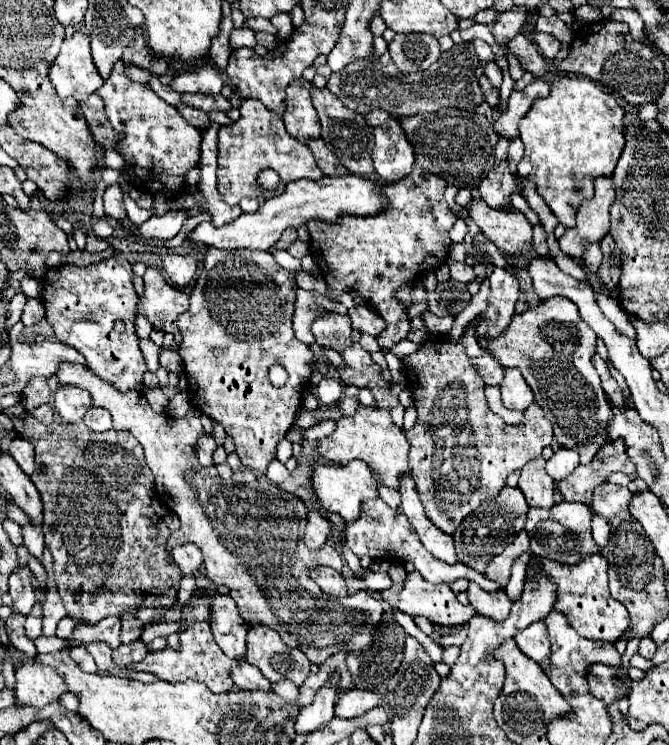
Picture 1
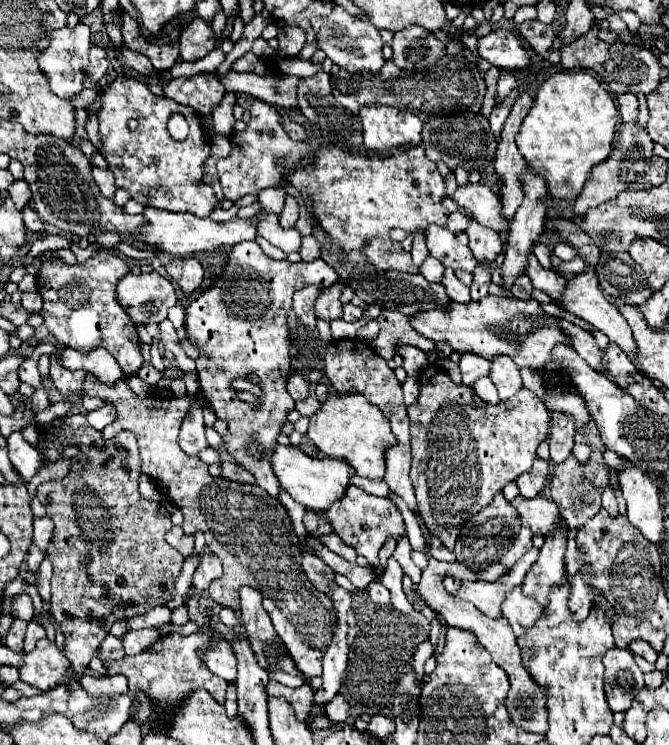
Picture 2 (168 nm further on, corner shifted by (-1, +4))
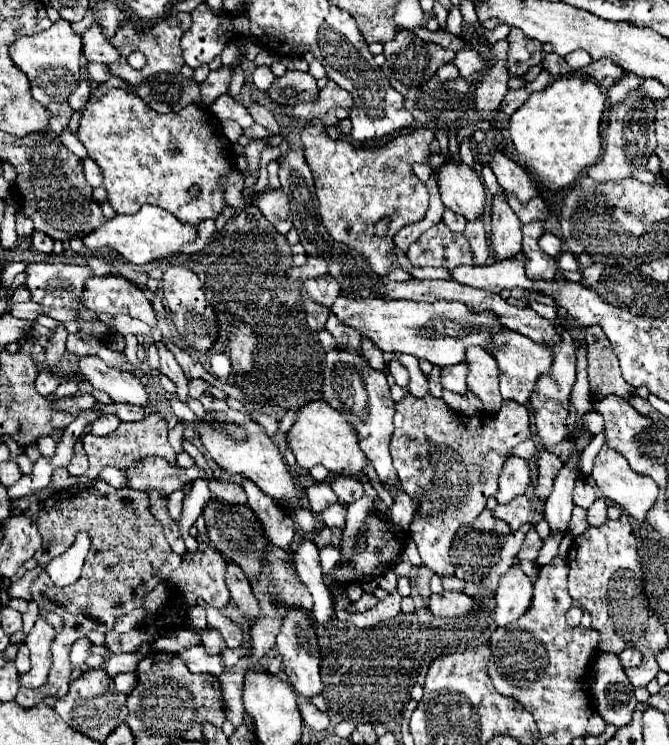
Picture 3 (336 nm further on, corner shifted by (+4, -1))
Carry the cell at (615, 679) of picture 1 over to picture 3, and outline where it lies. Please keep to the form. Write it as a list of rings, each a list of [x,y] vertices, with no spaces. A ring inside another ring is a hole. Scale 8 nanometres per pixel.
[[[617,654],[597,656],[597,662],[593,664],[591,694],[595,698],[597,714],[607,724],[621,728],[631,722],[637,700]]]

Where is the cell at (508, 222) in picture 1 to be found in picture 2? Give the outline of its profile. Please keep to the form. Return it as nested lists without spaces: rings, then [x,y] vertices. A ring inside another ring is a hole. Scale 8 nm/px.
[[[478,183],[478,185],[466,185],[466,187],[458,187],[454,193],[454,201],[472,211],[474,219],[484,225],[490,227],[494,231],[508,231],[510,221],[504,215],[504,203],[502,197],[496,195],[490,187]]]

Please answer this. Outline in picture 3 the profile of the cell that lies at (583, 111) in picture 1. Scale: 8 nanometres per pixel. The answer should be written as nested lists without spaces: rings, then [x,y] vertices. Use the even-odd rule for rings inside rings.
[[[559,78],[541,92],[533,92],[511,116],[509,132],[517,150],[517,162],[525,172],[549,190],[571,186],[593,166],[601,154],[601,114],[605,94],[587,78]]]

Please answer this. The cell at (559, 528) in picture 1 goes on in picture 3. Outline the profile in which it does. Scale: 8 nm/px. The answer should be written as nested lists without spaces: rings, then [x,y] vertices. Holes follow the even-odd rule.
[[[517,496],[513,502],[509,504],[499,504],[495,510],[493,510],[493,516],[507,522],[511,526],[511,530],[517,530],[521,524],[525,522],[531,522],[531,524],[537,524],[541,514],[537,510],[531,508],[527,496]]]

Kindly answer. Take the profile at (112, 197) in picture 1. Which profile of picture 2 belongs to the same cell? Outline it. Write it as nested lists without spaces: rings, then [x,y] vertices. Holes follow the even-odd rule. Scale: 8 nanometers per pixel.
[[[94,167],[92,171],[94,171],[94,181],[98,183],[102,195],[108,197],[108,199],[114,199],[114,193],[116,193],[114,175],[110,171],[104,171],[104,169],[98,169],[98,167]]]

